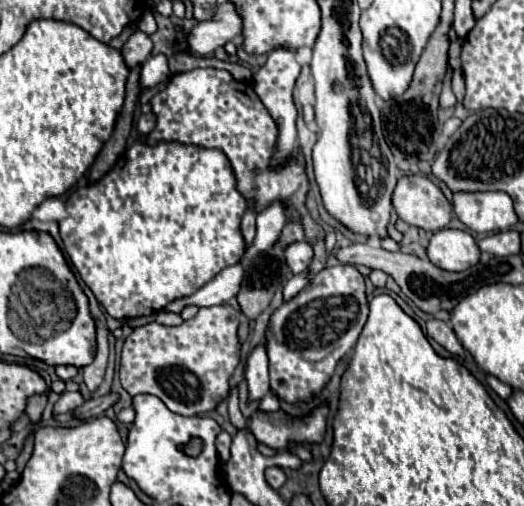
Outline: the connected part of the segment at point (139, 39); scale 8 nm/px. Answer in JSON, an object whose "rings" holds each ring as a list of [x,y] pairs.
{"rings":[[[134,31],[120,51],[122,51],[122,57],[124,57],[126,65],[132,69],[138,63],[144,63],[146,57],[152,53],[152,41],[146,33]]]}

